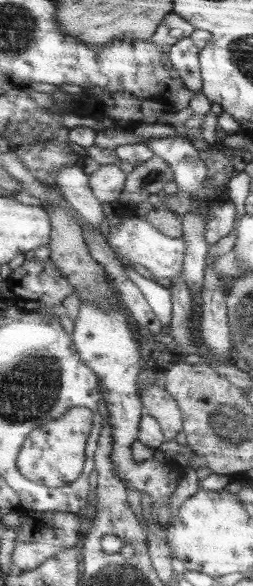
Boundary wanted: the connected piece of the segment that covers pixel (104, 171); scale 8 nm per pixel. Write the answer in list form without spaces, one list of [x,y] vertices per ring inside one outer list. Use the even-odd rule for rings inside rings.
[[[99,165],[99,168],[88,174],[89,189],[97,201],[118,201],[123,190],[126,174],[119,169],[119,165]]]

